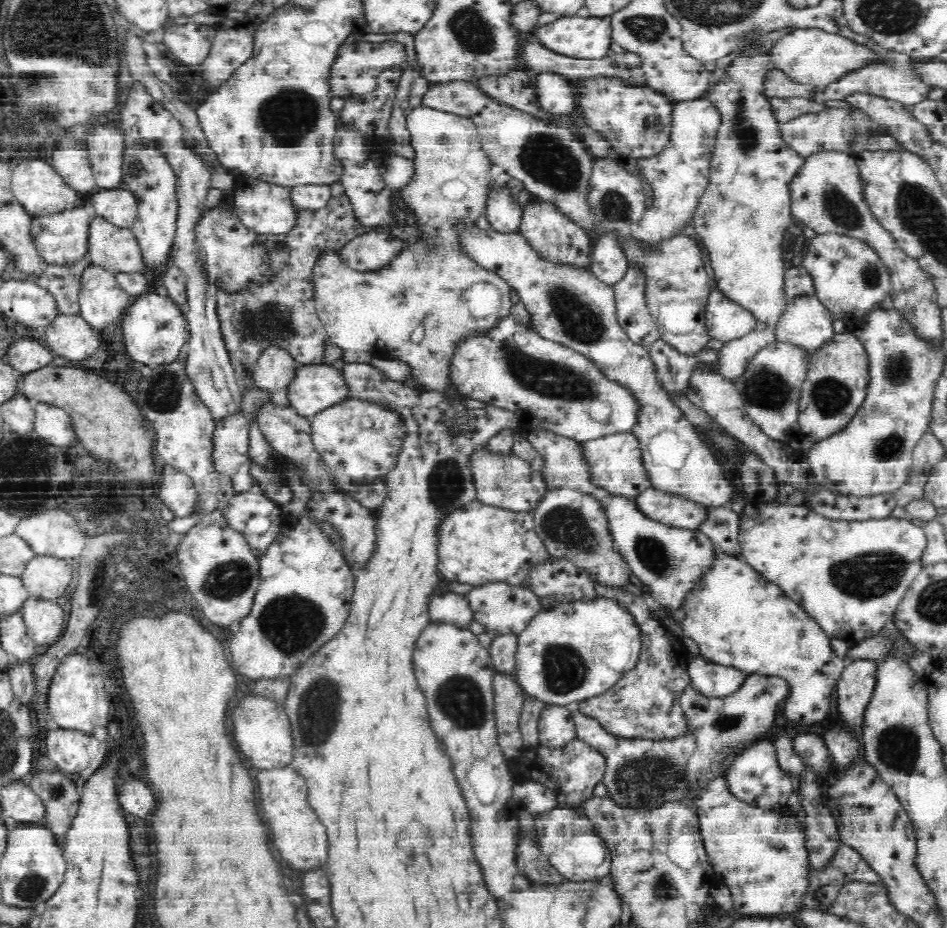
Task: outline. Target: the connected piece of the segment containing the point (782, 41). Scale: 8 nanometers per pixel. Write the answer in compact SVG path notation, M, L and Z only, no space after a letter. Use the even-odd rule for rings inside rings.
M800 30L786 34L779 39L770 54L771 66L783 70L792 80L814 85L818 89L827 88L844 72L872 63L874 58L867 48L855 46L840 35L818 30Z

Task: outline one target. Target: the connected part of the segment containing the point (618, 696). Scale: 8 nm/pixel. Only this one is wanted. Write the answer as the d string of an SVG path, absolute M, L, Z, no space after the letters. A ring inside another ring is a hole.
M598 584L594 586L594 591L601 598L615 601L634 617L640 629L641 650L636 666L625 672L612 689L582 701L576 708L584 716L596 719L616 737L647 742L672 742L690 736L689 718L681 707L680 699L684 689L691 684L688 665L694 650L660 622L658 616L652 615L642 596Z

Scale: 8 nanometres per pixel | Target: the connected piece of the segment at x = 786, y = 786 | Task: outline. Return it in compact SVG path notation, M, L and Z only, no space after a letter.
M753 741L743 747L726 773L729 790L736 798L763 809L785 810L786 802L795 788L795 781L790 779L789 772L779 765L775 746L769 741Z

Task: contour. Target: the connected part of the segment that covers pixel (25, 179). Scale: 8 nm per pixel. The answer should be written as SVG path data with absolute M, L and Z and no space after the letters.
M48 156L28 159L12 167L11 191L18 205L33 217L43 217L73 209L78 194L64 182L50 163Z

